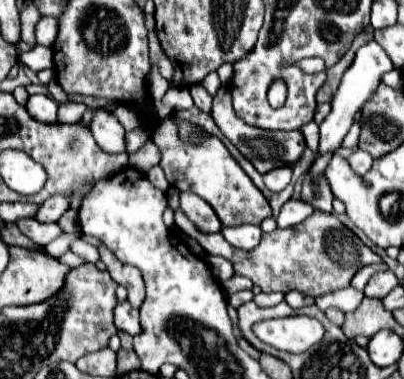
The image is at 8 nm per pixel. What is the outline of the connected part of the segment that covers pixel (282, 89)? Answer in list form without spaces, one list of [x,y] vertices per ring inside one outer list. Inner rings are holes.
[[[276,80],[276,82],[270,86],[270,90],[268,90],[268,100],[270,100],[270,106],[272,106],[272,108],[280,108],[280,106],[284,104],[284,100],[286,100],[286,86],[284,86],[284,82]]]

